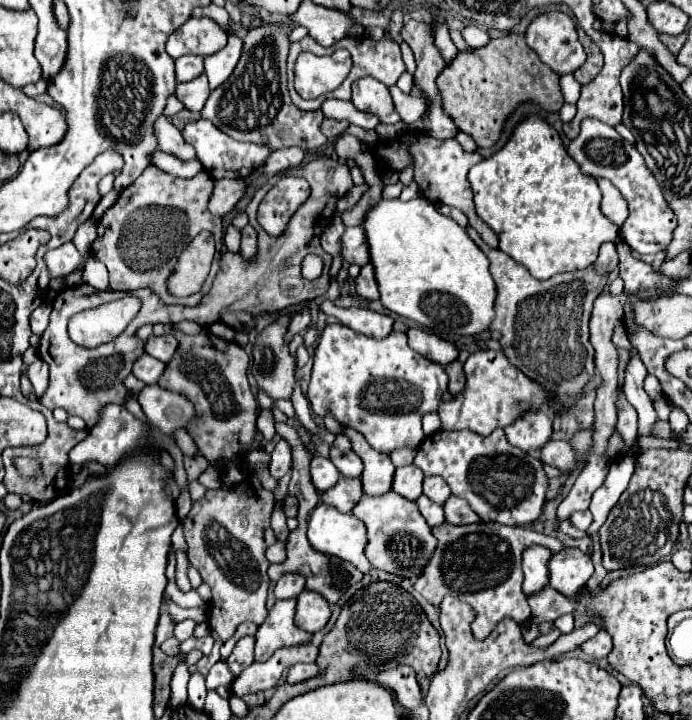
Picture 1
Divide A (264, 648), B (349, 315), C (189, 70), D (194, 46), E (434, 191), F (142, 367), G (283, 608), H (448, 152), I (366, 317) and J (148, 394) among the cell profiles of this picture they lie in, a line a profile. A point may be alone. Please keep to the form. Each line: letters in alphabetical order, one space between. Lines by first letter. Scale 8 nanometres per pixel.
A G
B I
C
D
E H
F
J

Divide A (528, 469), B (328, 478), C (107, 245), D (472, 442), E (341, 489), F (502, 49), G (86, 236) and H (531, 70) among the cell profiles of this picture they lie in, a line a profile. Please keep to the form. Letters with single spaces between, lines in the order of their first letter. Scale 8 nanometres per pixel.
A D
B
C
E
F H
G

